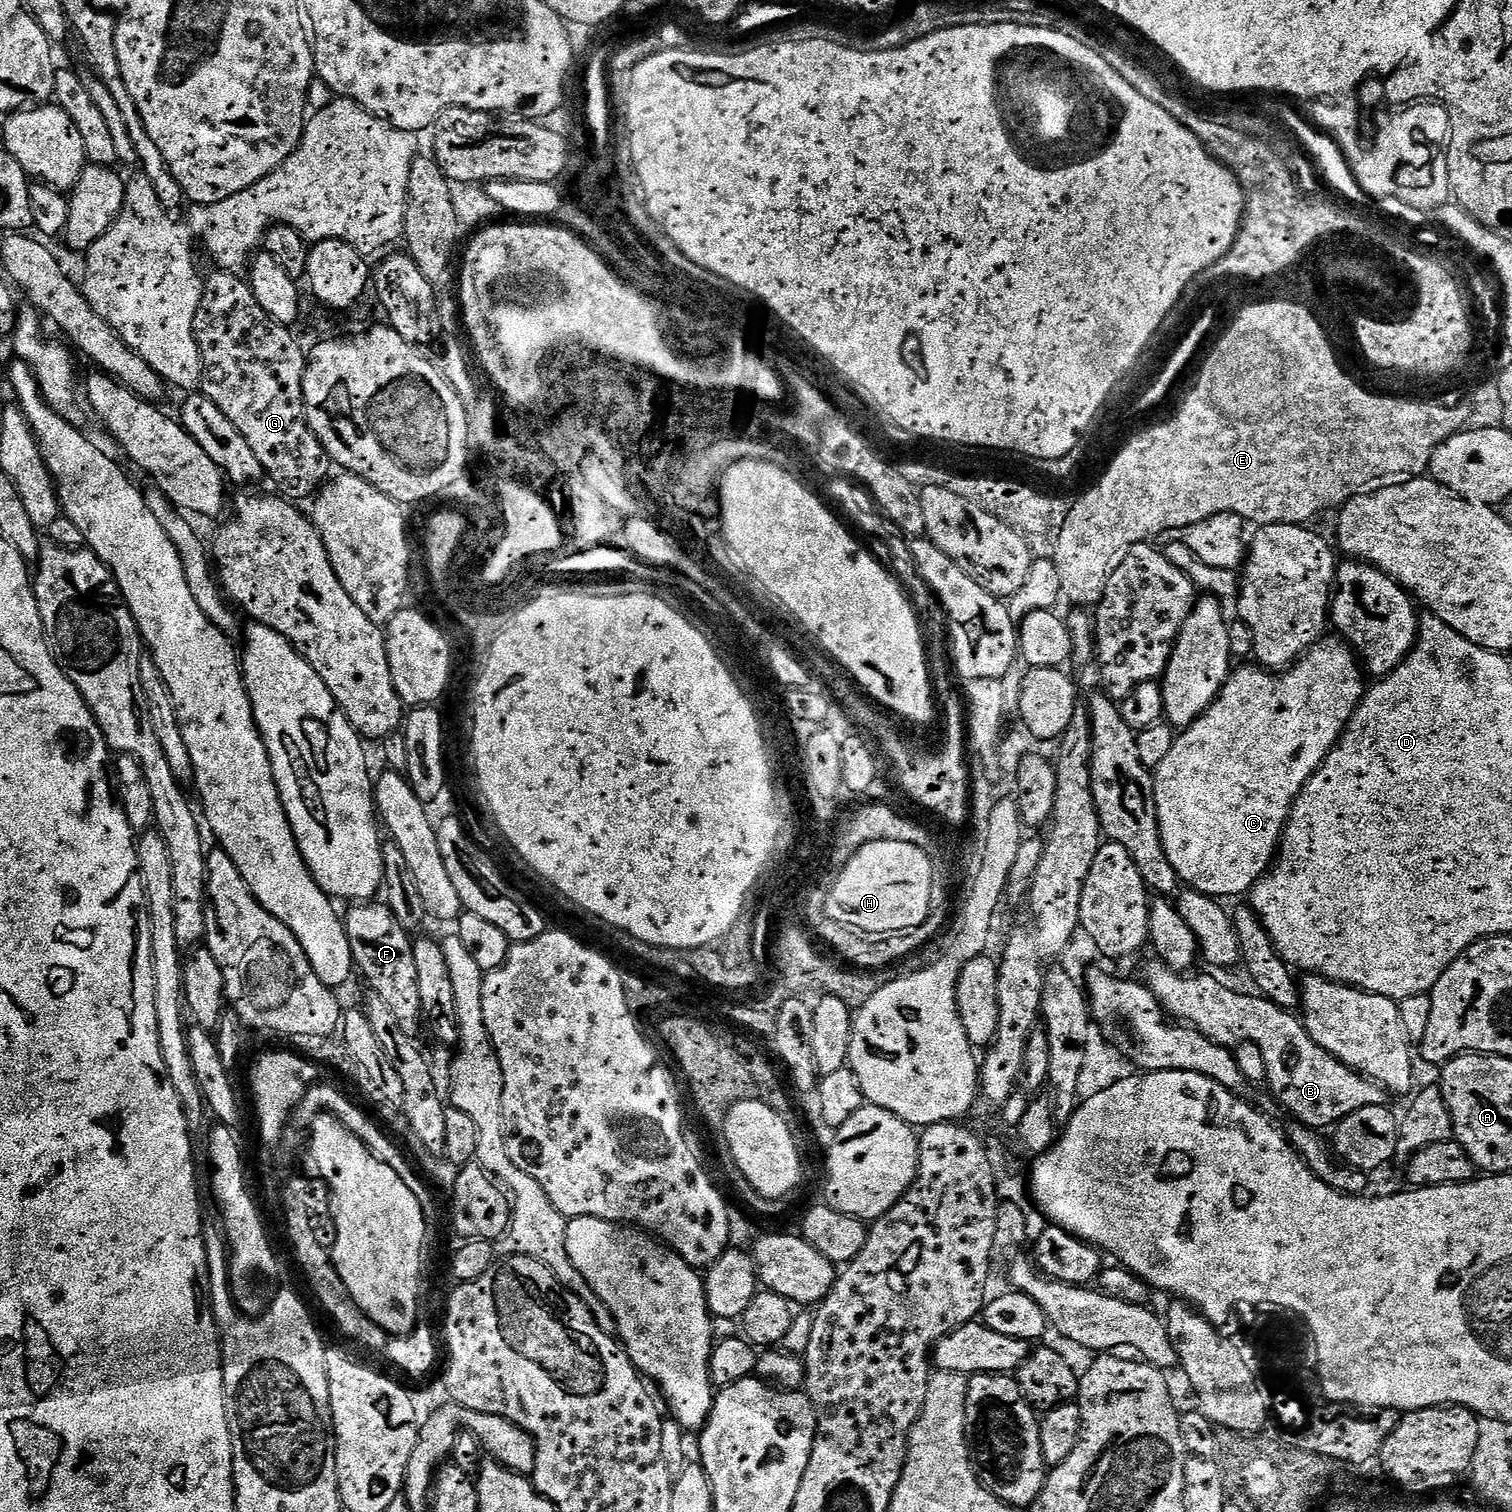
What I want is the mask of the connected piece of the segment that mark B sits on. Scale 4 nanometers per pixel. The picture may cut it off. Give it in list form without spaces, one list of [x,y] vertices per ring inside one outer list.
[[[1159,958],[1153,959],[1153,964],[1144,968],[1143,983],[1156,995],[1161,1008],[1173,1021],[1186,1024],[1189,1028],[1196,1028],[1206,1038],[1221,1044],[1224,1048],[1235,1049],[1237,1045],[1248,1041],[1258,1046],[1266,1064],[1267,1087],[1272,1087],[1276,1100],[1292,1115],[1291,1119],[1297,1124],[1304,1124],[1308,1128],[1317,1130],[1331,1129],[1345,1120],[1350,1114],[1362,1110],[1366,1106],[1385,1106],[1390,1100],[1381,1084],[1375,1084],[1368,1077],[1346,1067],[1338,1058],[1334,1058],[1304,1029],[1303,1019],[1293,1014],[1289,1009],[1274,1006],[1265,996],[1235,992],[1216,982],[1210,974],[1192,976],[1196,974],[1181,974],[1173,968],[1167,968]]]

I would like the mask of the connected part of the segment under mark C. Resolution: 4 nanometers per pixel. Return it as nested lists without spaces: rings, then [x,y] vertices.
[[[1324,638],[1319,643],[1313,644],[1303,656],[1297,659],[1295,664],[1279,674],[1273,674],[1259,666],[1240,669],[1237,667],[1220,688],[1220,693],[1216,695],[1213,704],[1189,728],[1183,729],[1177,735],[1174,746],[1170,746],[1170,754],[1166,754],[1163,762],[1154,769],[1157,818],[1160,823],[1161,842],[1164,846],[1165,856],[1169,859],[1169,864],[1176,871],[1179,879],[1196,892],[1217,898],[1240,896],[1243,892],[1244,895],[1251,893],[1254,885],[1264,876],[1276,859],[1280,837],[1284,835],[1284,827],[1288,825],[1288,815],[1292,812],[1294,802],[1300,797],[1300,791],[1304,789],[1308,779],[1324,765],[1324,760],[1340,741],[1341,734],[1352,721],[1357,706],[1364,699],[1366,676],[1356,659],[1355,652],[1343,639],[1328,639]]]

